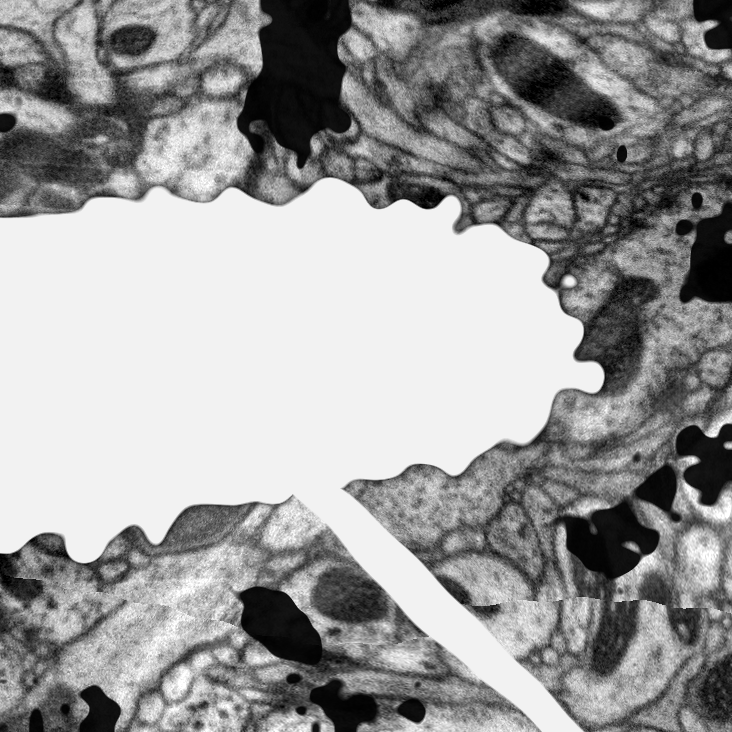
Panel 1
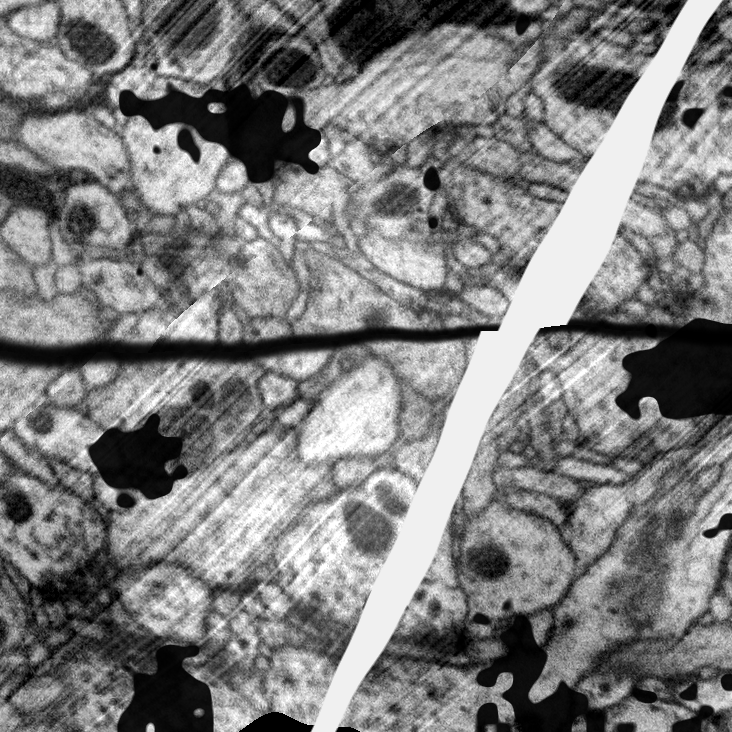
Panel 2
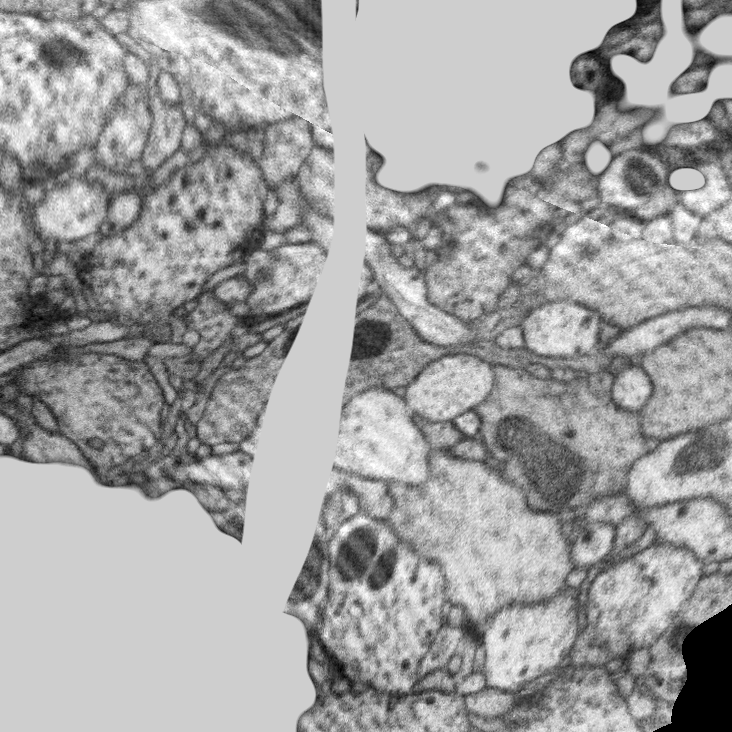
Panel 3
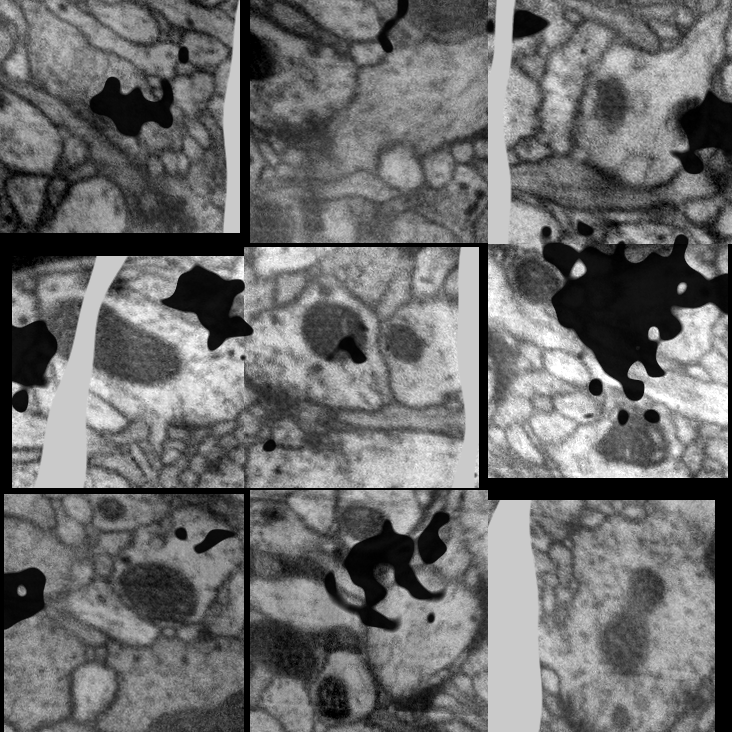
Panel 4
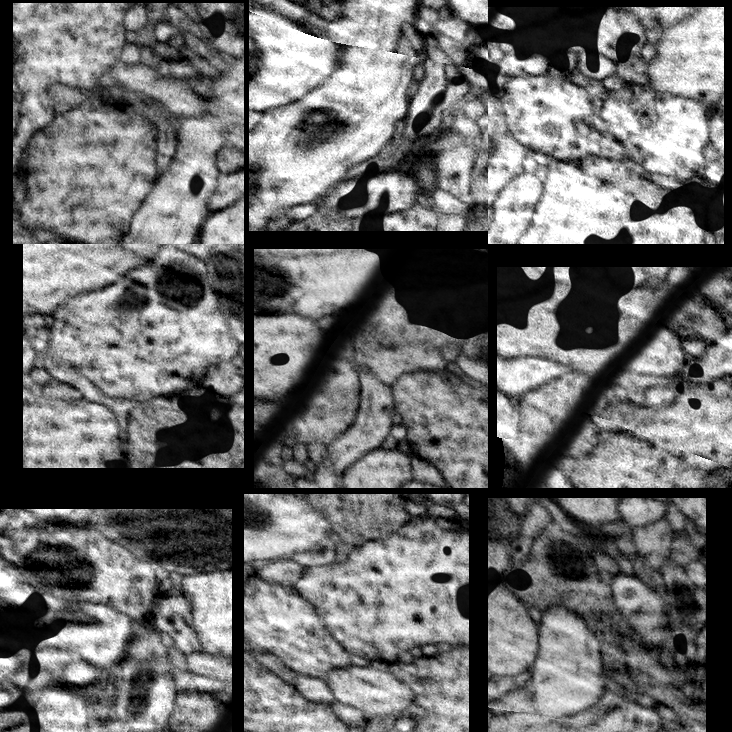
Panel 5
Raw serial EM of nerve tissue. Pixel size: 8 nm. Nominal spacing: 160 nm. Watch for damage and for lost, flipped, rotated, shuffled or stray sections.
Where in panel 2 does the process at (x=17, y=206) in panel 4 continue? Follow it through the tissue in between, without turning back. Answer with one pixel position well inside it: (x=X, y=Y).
(x=275, y=390)

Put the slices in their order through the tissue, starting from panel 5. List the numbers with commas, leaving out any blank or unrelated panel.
5, 3, 2, 4, 1

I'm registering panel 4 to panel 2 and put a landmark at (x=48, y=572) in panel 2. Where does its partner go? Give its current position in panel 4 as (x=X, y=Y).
(x=282, y=126)

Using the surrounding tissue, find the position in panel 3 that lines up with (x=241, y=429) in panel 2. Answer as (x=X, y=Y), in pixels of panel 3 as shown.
(x=491, y=464)

